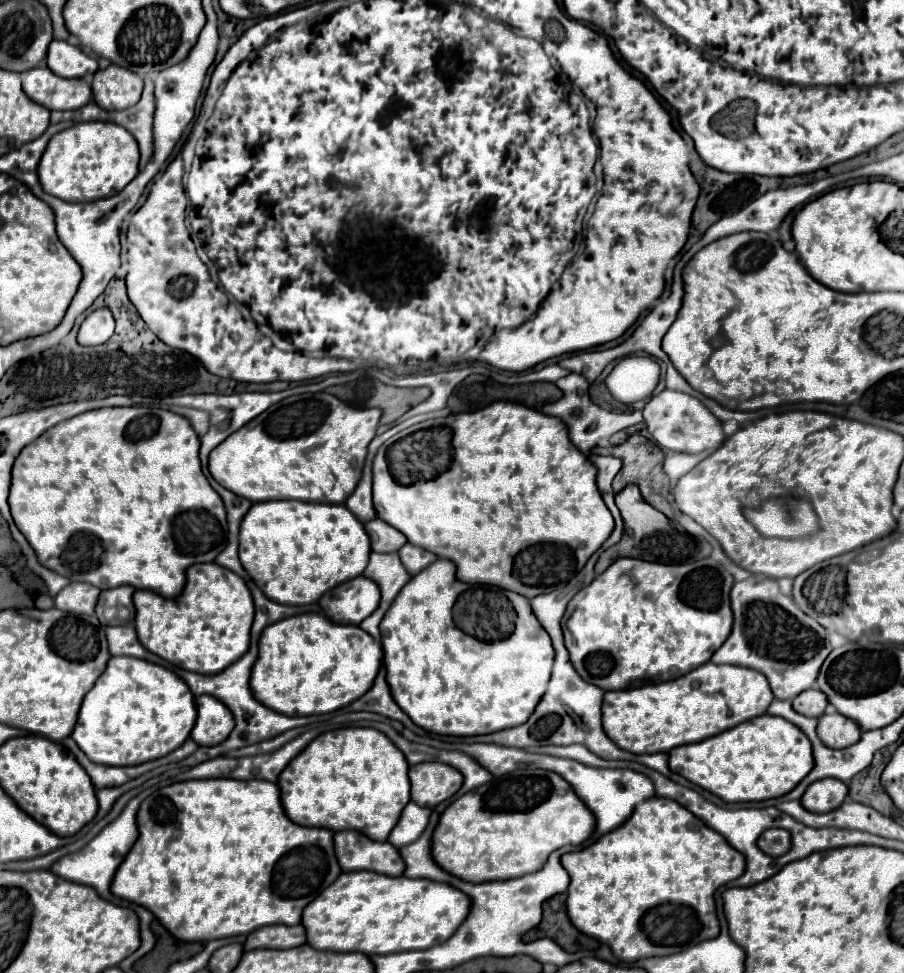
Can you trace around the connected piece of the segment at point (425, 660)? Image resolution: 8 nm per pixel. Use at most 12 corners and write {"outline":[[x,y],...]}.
{"outline":[[444,558],[382,618],[414,724],[524,724],[552,674],[528,598]]}

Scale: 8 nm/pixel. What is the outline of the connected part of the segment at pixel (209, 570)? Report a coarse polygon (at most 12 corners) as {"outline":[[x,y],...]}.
{"outline":[[218,564],[174,600],[136,590],[142,646],[218,674],[242,658],[252,594]]}

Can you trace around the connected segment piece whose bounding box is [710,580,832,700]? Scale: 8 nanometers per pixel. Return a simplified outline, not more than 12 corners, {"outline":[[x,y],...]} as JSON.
{"outline":[[774,582],[732,586],[714,664],[762,672],[776,700],[814,684],[830,630]]}

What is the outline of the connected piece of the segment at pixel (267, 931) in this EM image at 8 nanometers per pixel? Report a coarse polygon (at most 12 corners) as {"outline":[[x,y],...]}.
{"outline":[[272,924],[248,934],[246,950],[294,948],[306,928]]}

